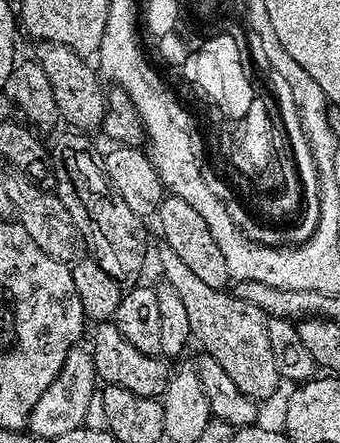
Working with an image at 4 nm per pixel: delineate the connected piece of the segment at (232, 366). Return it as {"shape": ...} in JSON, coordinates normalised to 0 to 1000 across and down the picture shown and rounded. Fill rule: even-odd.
{"shape":[[[471,553],[468,600],[479,607],[488,643],[521,659],[532,686],[544,686],[544,707],[556,711],[556,740],[571,770],[597,779],[594,788],[618,799],[674,847],[674,858],[709,876],[721,894],[744,903],[797,898],[826,865],[815,817],[803,813],[803,781],[791,777],[785,747],[788,711],[768,695],[694,673],[665,652],[629,655],[600,641],[559,605],[538,594],[532,578],[488,555]]]}

